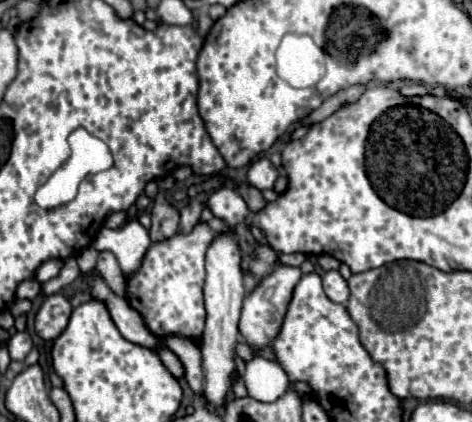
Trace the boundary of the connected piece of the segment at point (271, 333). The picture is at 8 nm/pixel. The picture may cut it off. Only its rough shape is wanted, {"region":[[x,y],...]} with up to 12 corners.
{"region":[[279,266],[247,296],[239,332],[271,346],[301,270]]}

